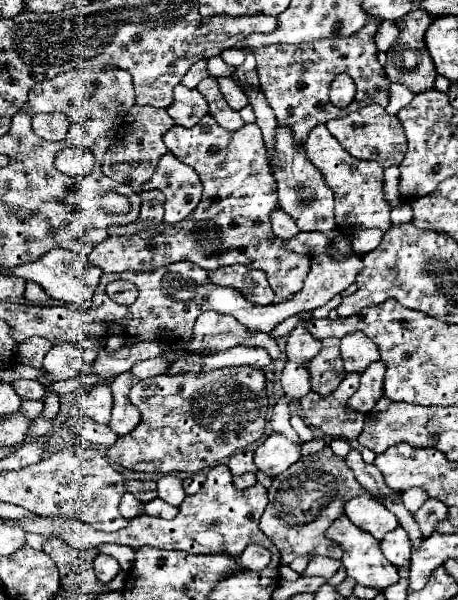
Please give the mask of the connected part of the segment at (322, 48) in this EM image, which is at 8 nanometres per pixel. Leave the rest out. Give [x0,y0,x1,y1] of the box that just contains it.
[255,17,389,143]

